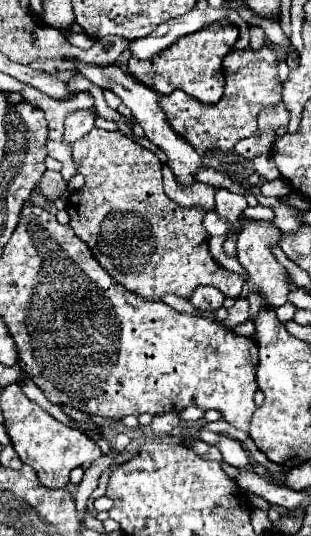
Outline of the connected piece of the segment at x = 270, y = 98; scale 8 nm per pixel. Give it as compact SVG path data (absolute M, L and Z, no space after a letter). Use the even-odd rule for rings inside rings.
M264 45L264 49L242 49L242 51L232 51L228 57L224 57L224 95L218 103L204 105L196 101L194 97L188 97L180 91L160 97L158 105L166 115L168 125L172 129L188 139L188 143L196 151L204 151L206 147L218 147L222 151L232 149L236 141L250 137L256 129L256 117L262 109L276 105L282 101L282 85L276 81L276 53L272 47Z

